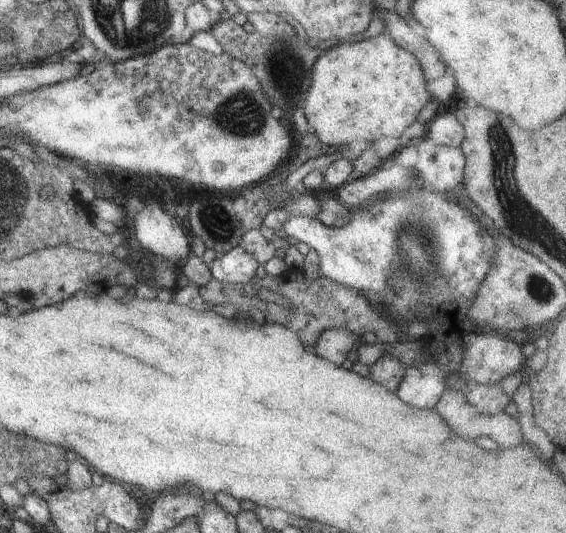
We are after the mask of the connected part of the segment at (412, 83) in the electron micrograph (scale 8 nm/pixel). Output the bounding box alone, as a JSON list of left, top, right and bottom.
[302,33,430,146]

